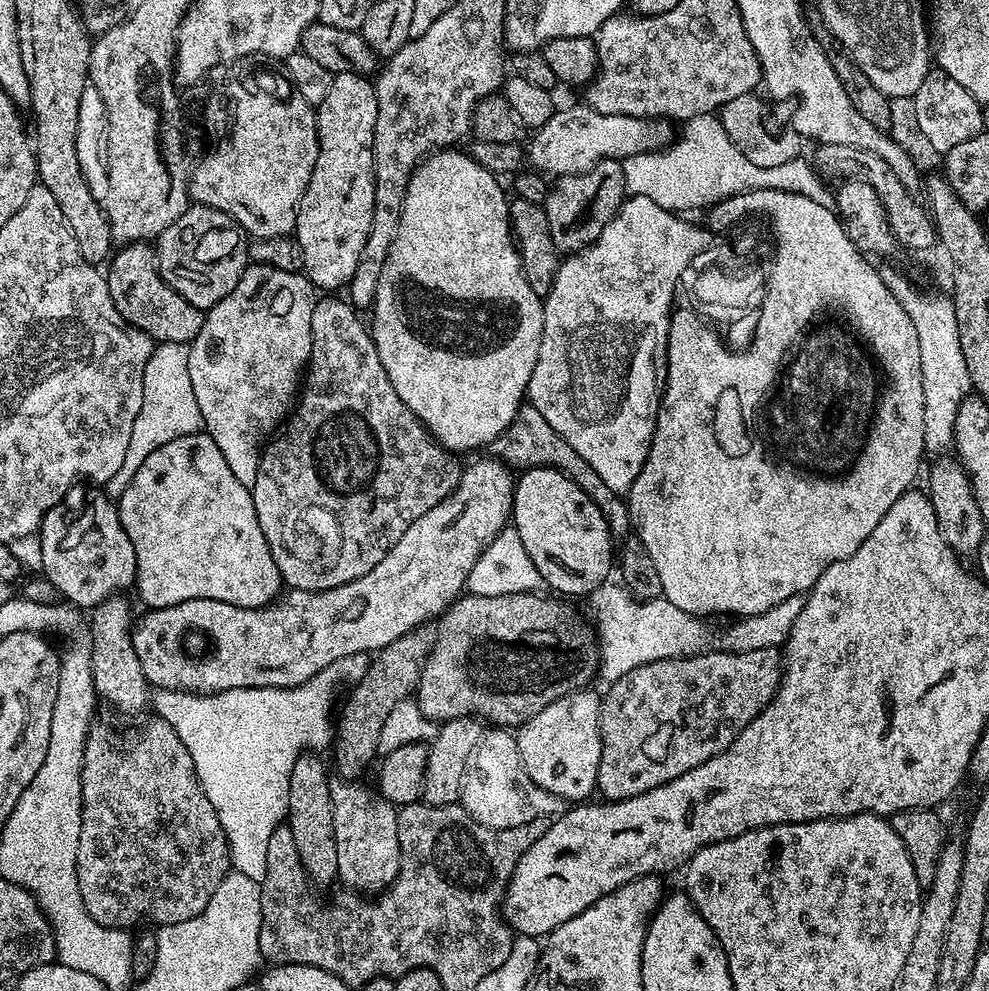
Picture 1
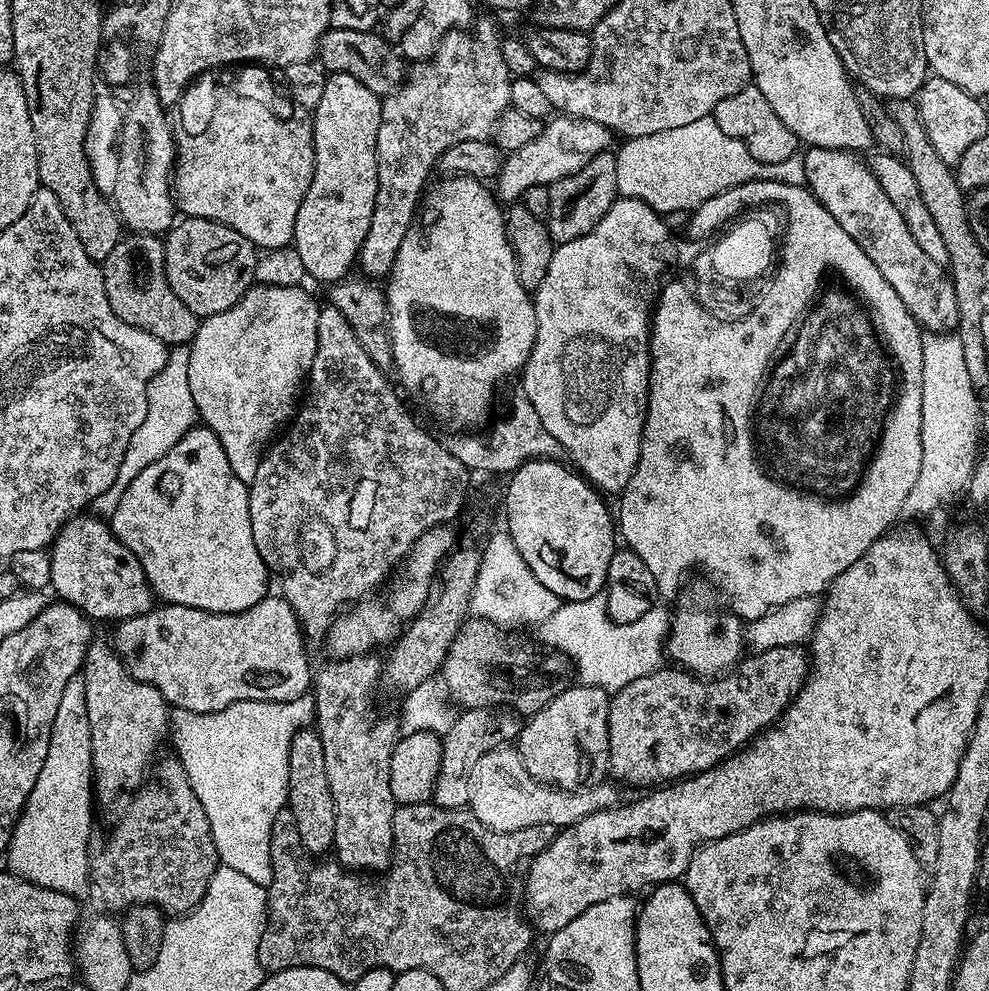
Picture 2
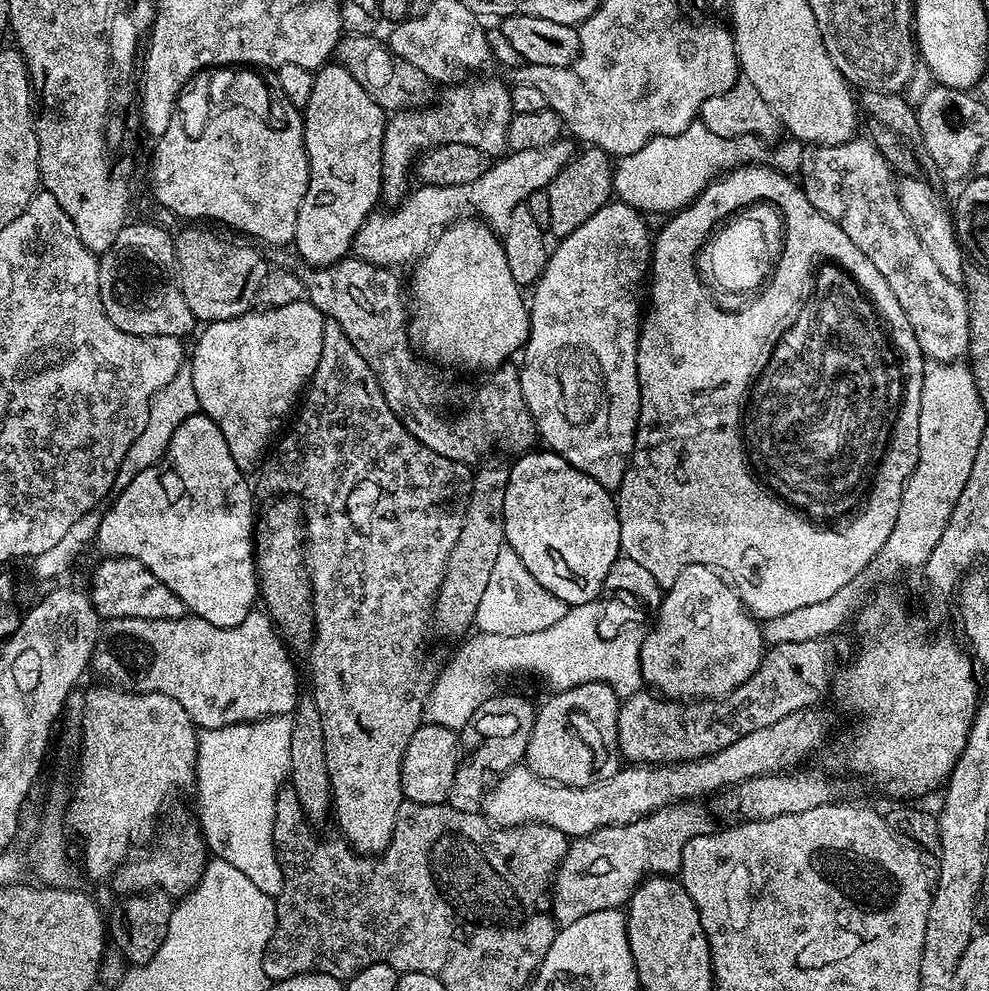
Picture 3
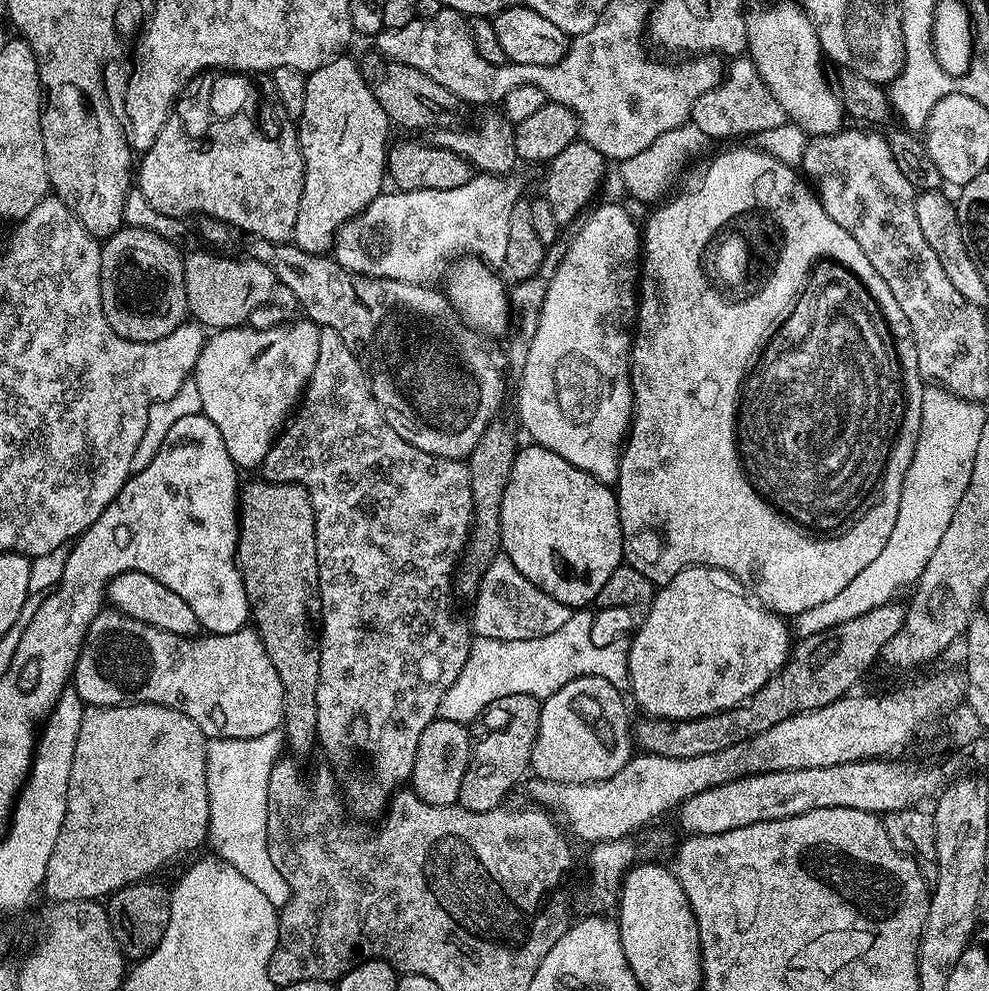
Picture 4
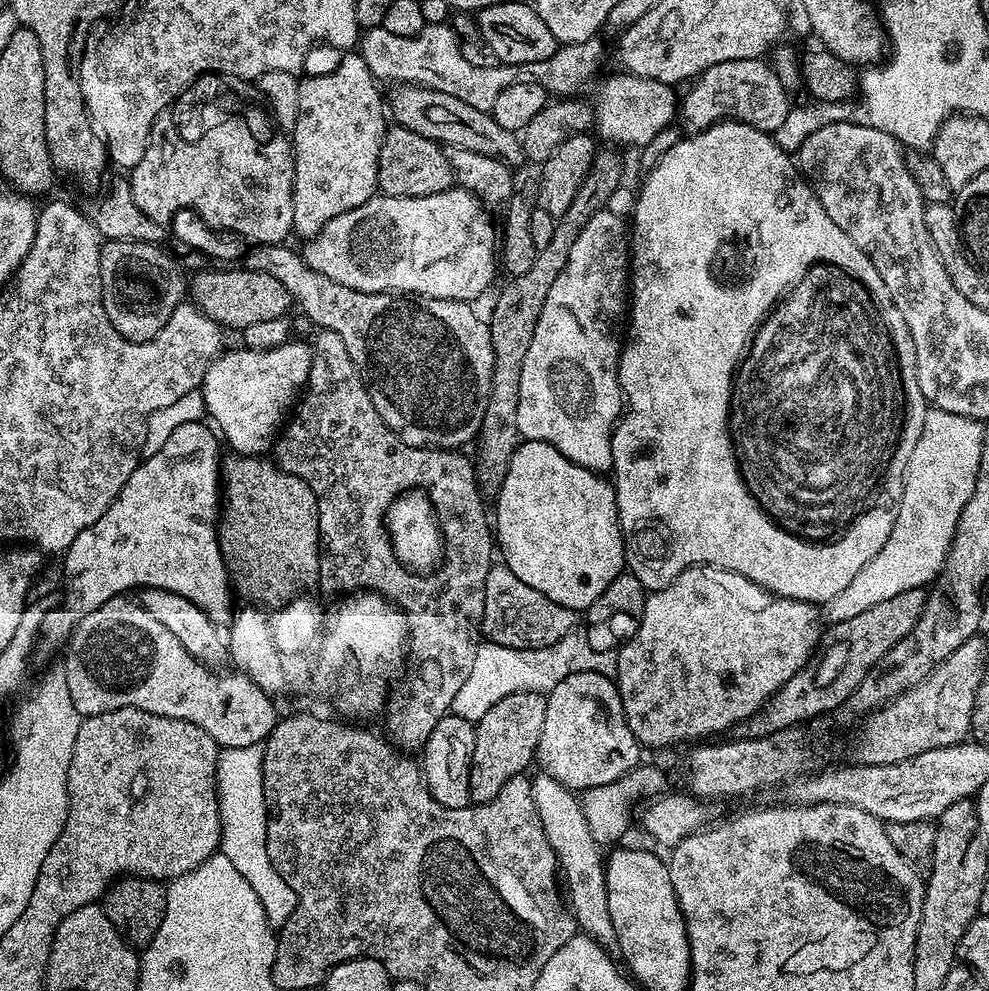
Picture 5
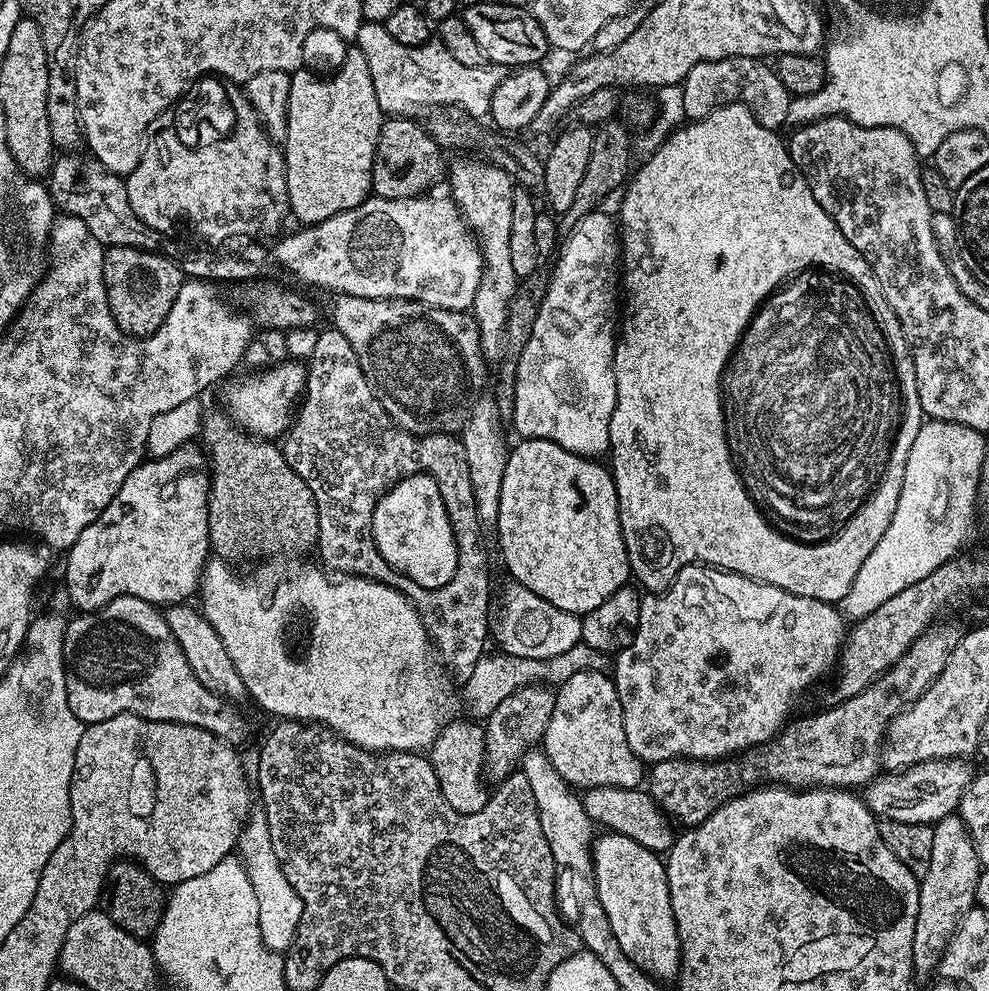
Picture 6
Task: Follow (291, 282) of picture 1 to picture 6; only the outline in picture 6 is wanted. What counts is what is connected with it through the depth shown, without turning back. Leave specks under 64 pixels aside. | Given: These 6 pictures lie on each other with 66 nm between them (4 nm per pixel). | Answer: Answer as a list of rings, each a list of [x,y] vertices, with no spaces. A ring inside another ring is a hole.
[[[283,362],[253,371],[250,375],[253,376],[244,376],[241,380],[229,379],[223,385],[223,407],[245,432],[259,436],[261,440],[275,441],[276,436],[283,437],[292,426],[294,409],[306,387],[305,365],[300,362]]]

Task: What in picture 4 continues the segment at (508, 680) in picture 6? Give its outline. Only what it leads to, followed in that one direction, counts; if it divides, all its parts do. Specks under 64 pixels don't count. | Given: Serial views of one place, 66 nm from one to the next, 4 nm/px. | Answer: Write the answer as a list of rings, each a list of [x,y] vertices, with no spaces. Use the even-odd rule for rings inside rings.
[[[588,610],[573,611],[572,616],[559,630],[552,634],[543,635],[542,638],[532,639],[496,639],[473,637],[470,654],[463,664],[461,674],[451,684],[450,690],[444,692],[440,703],[439,717],[443,720],[458,722],[469,725],[470,721],[479,719],[487,709],[499,698],[509,697],[511,694],[530,694],[539,700],[545,700],[551,694],[557,693],[567,682],[578,677],[600,677],[605,678],[612,686],[621,692],[628,688],[629,684],[629,662],[628,645],[629,641],[623,637],[615,637],[614,641],[608,644],[597,645],[592,640],[592,626],[594,620]]]

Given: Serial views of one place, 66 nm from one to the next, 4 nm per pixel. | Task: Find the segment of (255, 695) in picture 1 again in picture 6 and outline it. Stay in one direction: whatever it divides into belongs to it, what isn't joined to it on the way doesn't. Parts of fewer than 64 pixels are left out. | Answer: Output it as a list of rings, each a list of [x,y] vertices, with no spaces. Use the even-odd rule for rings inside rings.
[[[263,810],[253,811],[244,823],[244,830],[240,833],[238,859],[248,871],[250,886],[254,886],[254,894],[258,898],[258,926],[262,930],[262,942],[271,952],[283,954],[291,948],[292,939],[296,936],[298,922],[302,918],[302,898],[298,898],[298,890],[290,886],[278,858],[274,858],[270,830]]]

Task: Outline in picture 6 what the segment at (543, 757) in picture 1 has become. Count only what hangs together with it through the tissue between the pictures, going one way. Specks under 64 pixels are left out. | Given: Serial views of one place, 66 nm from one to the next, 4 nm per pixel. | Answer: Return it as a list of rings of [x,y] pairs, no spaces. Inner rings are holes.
[[[583,671],[574,673],[572,677],[555,689],[554,710],[550,714],[550,722],[544,731],[542,747],[550,758],[554,770],[562,774],[562,778],[580,790],[589,788],[640,788],[646,776],[646,768],[633,756],[630,742],[626,742],[626,730],[622,722],[622,706],[618,702],[618,690],[615,679],[606,676],[603,671]]]

